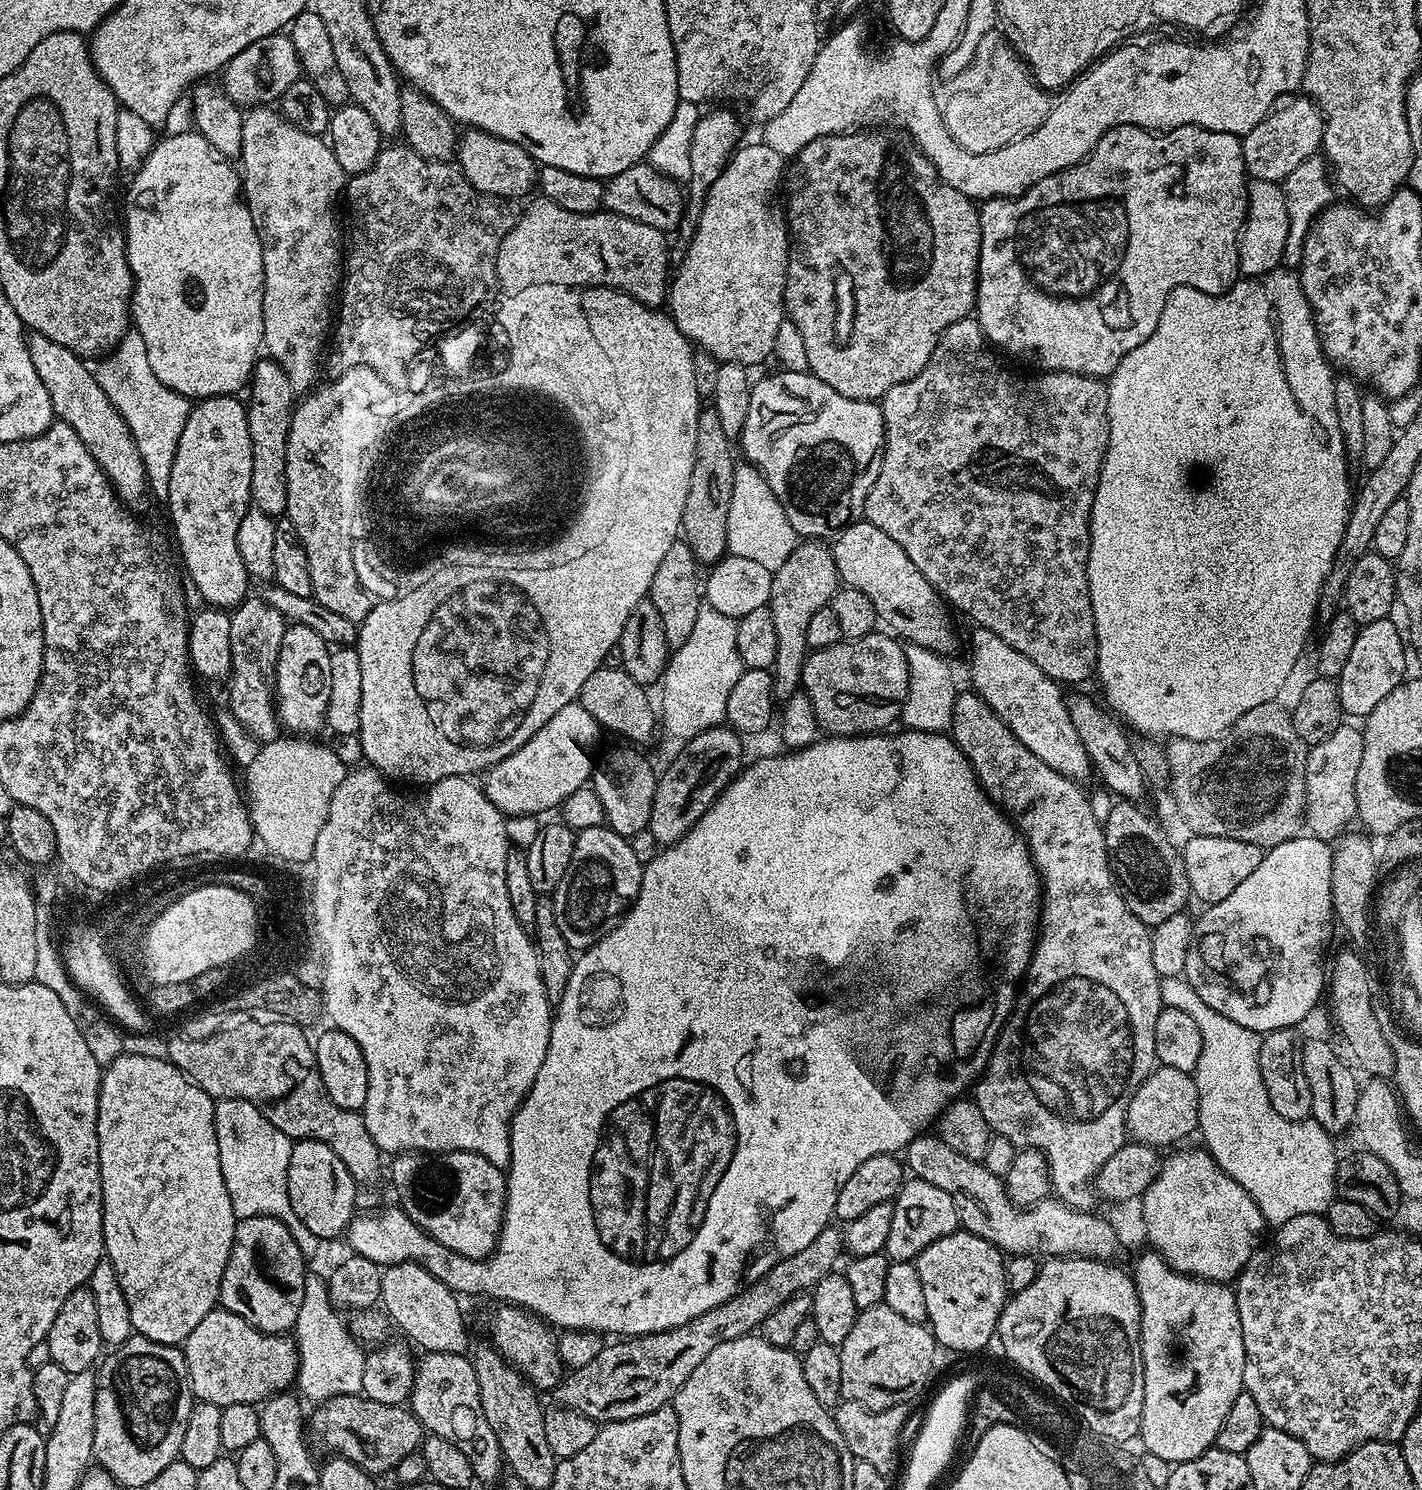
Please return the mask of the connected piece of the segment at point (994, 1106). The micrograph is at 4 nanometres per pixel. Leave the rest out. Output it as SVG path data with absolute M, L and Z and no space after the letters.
M971 690L961 691L954 702L954 714L952 715L952 726L950 735L956 741L956 745L962 750L962 754L972 763L974 774L984 787L984 792L999 804L1005 813L1016 825L1016 831L1024 837L1028 843L1028 853L1032 861L1036 863L1036 872L1040 875L1042 885L1042 903L1040 905L1040 919L1038 921L1038 935L1036 946L1032 950L1032 961L1028 963L1028 970L1024 973L1024 979L1018 988L1016 1003L1012 1005L1012 1013L1004 1023L1000 1037L996 1040L996 1048L988 1060L987 1067L980 1074L979 1080L974 1085L974 1099L978 1110L986 1122L992 1127L993 1133L1002 1138L1010 1138L1010 1142L1017 1150L1021 1148L1037 1148L1044 1153L1048 1159L1048 1169L1052 1175L1052 1192L1057 1197L1077 1210L1088 1210L1093 1207L1094 1184L1096 1176L1102 1170L1106 1162L1126 1143L1126 1125L1124 1119L1130 1106L1130 1098L1134 1098L1134 1090L1146 1082L1153 1068L1157 1067L1156 1051L1154 1050L1154 1026L1158 1023L1158 1014L1166 1004L1166 992L1160 989L1162 977L1158 970L1154 970L1154 958L1150 955L1152 945L1152 934L1150 928L1143 924L1130 910L1125 900L1125 893L1114 875L1113 865L1110 863L1110 855L1107 848L1107 840L1104 837L1104 826L1101 817L1092 809L1089 793L1084 793L1079 783L1068 776L1058 774L1058 770L1050 770L1042 758L1030 754L1018 738L994 714L994 710L984 701L977 692Z

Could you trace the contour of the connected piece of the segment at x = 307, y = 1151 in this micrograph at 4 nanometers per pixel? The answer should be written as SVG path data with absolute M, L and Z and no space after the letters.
M297 1140L293 1143L288 1167L290 1206L294 1214L298 1214L302 1226L308 1227L310 1234L314 1234L322 1242L328 1242L335 1236L343 1237L357 1211L356 1191L356 1179L342 1162L342 1158L338 1158L338 1154L330 1150L330 1146L317 1140Z

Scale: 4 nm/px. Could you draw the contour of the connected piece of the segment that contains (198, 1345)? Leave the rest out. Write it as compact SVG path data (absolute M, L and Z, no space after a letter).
M219 1306L212 1309L190 1334L182 1345L184 1361L188 1367L188 1382L192 1386L192 1395L197 1401L205 1400L219 1408L235 1404L259 1405L270 1396L291 1389L296 1384L296 1374L300 1371L300 1353L296 1341L288 1334L260 1332L252 1328L250 1322L238 1318L238 1314L228 1312Z

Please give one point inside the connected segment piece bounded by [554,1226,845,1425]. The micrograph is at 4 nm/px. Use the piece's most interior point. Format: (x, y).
(640, 1373)

